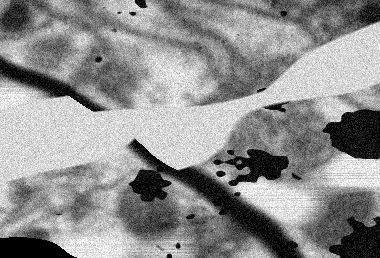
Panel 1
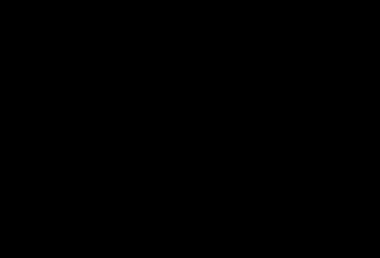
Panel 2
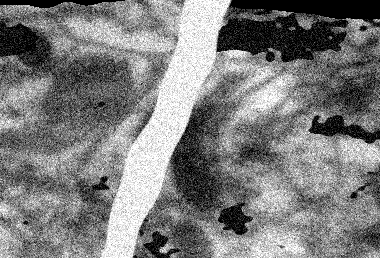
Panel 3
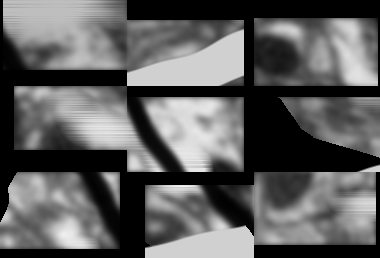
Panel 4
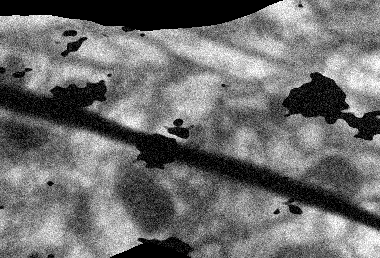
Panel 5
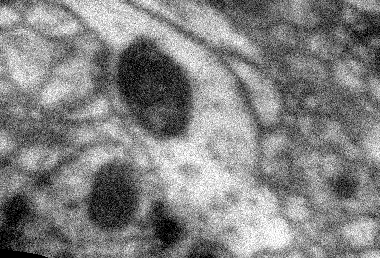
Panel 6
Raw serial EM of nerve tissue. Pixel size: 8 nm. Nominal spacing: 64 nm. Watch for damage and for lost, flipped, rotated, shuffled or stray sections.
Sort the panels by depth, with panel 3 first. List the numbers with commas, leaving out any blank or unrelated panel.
3, 5, 1, 4, 6

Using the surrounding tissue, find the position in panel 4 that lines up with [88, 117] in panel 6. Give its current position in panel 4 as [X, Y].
[162, 27]

